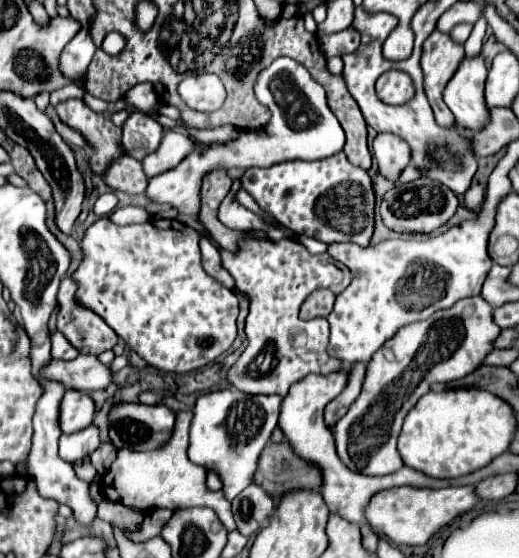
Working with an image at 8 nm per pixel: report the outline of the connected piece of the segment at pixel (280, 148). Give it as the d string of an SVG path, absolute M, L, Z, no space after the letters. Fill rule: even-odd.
M276 58L272 66L260 72L256 80L256 96L272 110L272 118L264 128L242 130L232 142L212 146L208 150L196 150L180 166L148 180L146 196L158 204L170 204L178 216L176 220L190 224L200 234L208 230L200 224L200 184L206 172L214 168L250 168L272 166L286 160L322 160L344 148L344 130L330 112L324 88L314 82L308 70L290 58Z

